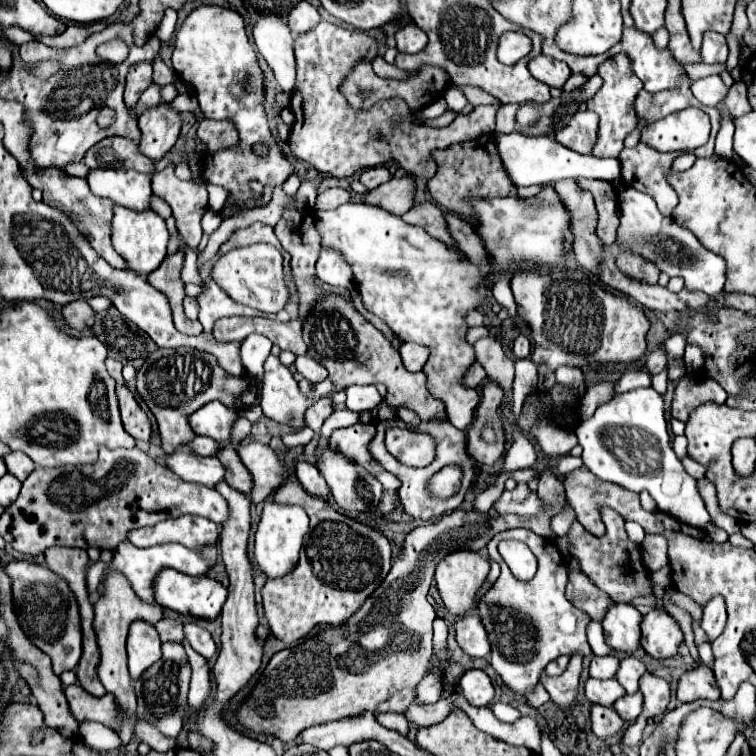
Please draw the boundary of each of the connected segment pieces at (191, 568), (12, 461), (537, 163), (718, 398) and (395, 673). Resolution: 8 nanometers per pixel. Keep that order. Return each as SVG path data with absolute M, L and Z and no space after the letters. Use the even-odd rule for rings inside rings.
M125 539L125 541L121 541L121 545L117 545L113 561L111 561L109 567L103 571L101 583L99 583L99 587L97 587L97 595L101 597L101 593L103 593L103 579L105 579L111 571L117 571L117 573L121 573L121 575L125 575L125 577L129 579L129 583L131 583L131 587L133 587L133 591L135 591L135 595L137 595L139 599L143 599L143 601L147 601L147 603L157 603L157 601L155 601L155 591L153 591L153 581L155 581L155 577L157 577L157 573L159 573L161 569L171 567L171 569L181 571L181 573L185 573L185 575L203 577L203 575L207 575L209 563L215 559L215 555L217 555L217 551L215 551L213 547L207 547L207 549L205 549L205 555L199 555L199 553L195 553L195 551L191 551L191 549L185 549L183 545L177 545L177 543L165 543L165 545L157 545L157 547L139 549L139 547L135 547L131 541Z
M11 451L5 457L5 465L7 465L7 471L15 475L19 481L25 481L29 473L35 469L35 463L23 451Z
M493 133L493 137L497 143L497 151L501 155L503 167L515 185L545 185L567 177L601 179L601 181L609 181L611 185L621 185L621 175L619 175L621 171L619 171L617 159L579 155L559 145L553 137L531 137L523 133L509 133L509 135Z
M683 377L673 395L673 405L671 405L671 415L681 417L681 421L687 421L691 409L699 407L703 401L715 401L715 403L725 403L727 393L717 381L713 379L703 379L703 381L693 381L689 377Z
M551 467L541 473L537 493L541 493L545 509L533 517L501 515L491 519L479 511L457 509L435 523L413 529L405 537L399 559L393 563L381 587L345 625L323 629L319 635L271 657L257 685L235 713L239 725L255 735L271 735L283 743L291 743L307 727L337 721L353 713L405 713L415 701L415 687L427 675L433 655L435 611L425 597L433 583L437 557L441 561L453 551L479 551L495 533L511 527L525 527L541 537L555 537L551 519L567 499L563 481Z

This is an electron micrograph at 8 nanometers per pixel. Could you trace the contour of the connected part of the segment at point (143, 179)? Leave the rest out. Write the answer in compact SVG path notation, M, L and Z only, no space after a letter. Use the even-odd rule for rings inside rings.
M91 169L87 183L97 197L107 197L133 211L149 209L151 175L133 169Z

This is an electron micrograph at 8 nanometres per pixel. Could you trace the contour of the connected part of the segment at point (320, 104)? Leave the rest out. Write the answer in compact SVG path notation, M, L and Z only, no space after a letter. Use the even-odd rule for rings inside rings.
M321 21L317 29L303 33L295 39L295 57L299 83L293 89L291 97L291 111L295 115L295 123L289 135L289 149L297 159L307 161L319 173L333 177L351 177L359 169L385 165L392 158L403 169L417 175L415 201L423 203L426 201L427 179L437 171L431 151L447 149L453 143L471 141L495 131L495 115L501 103L475 107L471 113L465 115L459 113L451 125L441 129L429 125L411 125L407 103L397 97L383 99L365 113L353 109L339 91L339 87L357 63L361 63L363 59L373 61L377 57L377 41L365 31L351 31L329 21ZM393 115L403 117L401 127L391 127Z

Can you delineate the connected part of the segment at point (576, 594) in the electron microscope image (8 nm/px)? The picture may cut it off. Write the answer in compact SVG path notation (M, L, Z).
M569 573L569 585L565 591L565 597L581 611L585 611L593 621L603 621L607 607L613 605L597 585L585 577L585 573Z

